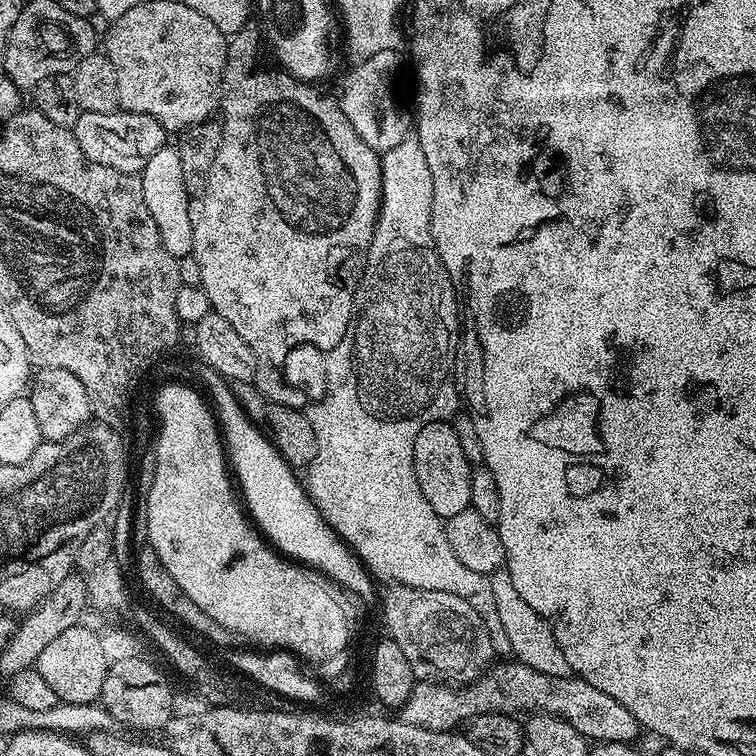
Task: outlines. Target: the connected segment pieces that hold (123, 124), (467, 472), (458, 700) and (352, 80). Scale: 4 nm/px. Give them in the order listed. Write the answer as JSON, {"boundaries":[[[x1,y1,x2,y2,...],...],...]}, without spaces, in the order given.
{"boundaries":[[[117,110,114,112,81,111,74,129,78,146,90,162,102,162,102,166,114,166,114,170,138,174,150,162,150,157,166,147,166,129,150,114,138,114]],[[447,420,430,422,430,426,422,426,418,438,414,438,414,474,418,478,418,486,422,490,422,498,430,502,434,514,438,514,441,520,449,520,454,514,462,514,462,510,470,507,470,478,473,465,468,463,466,454,462,450,462,442,458,442,458,434,452,429]],[[519,662,498,664,480,679,463,686,453,686,447,682,418,682,410,690,410,698,406,698,404,705,399,708,398,719,410,726,446,732,463,725,481,712,512,714,517,711,515,708,525,708,528,714,548,712,570,722,570,726,574,726,574,730,578,730,578,734,582,734,589,742,632,744,642,735,639,722,634,714,630,714,630,710,626,710,626,706,622,706,622,702,614,702,610,694,602,694,602,690,590,686,590,682,575,674,547,676]],[[382,50,370,58,359,61,355,65,357,68,349,74,348,81,344,84,344,96,339,97,340,108,346,114,350,126,354,126,354,130,358,130,358,138,362,138,362,142,366,142,366,146,370,146,381,154,398,146,398,142,409,139,410,136,409,117,408,120,404,117,404,112,400,109,399,102,396,101,396,92,392,89,396,84,396,75,400,72,400,54,396,50]]]}

